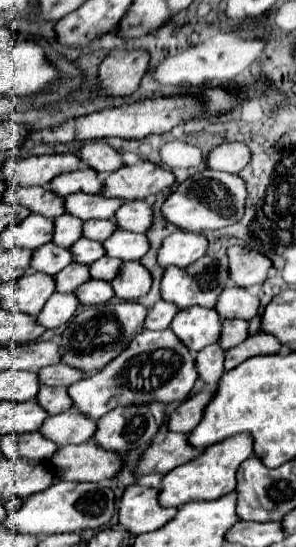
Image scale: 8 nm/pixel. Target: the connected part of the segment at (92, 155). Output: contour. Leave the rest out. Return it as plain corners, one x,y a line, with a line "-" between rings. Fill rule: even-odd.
88,141
82,151
80,151
80,159
84,163
88,163
88,167
92,167
98,173
112,173
118,167
124,165
122,161
122,153
112,149
108,143
104,141

